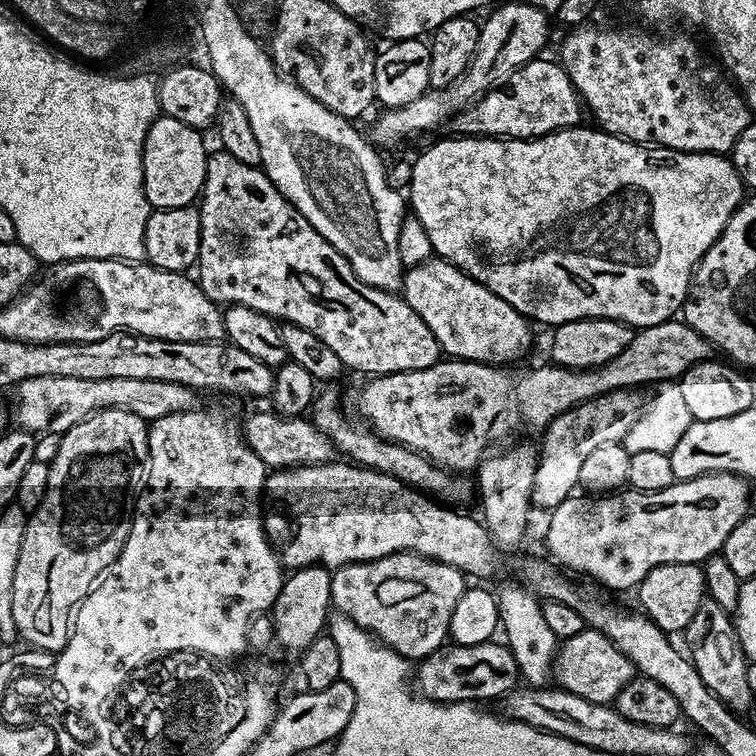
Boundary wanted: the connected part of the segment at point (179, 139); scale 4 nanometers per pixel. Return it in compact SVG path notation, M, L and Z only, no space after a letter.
M163 114L157 116L150 126L144 139L144 193L153 209L187 208L203 193L210 152L204 149L204 140L200 136L203 135L197 129L186 126L186 122L178 122L178 118Z

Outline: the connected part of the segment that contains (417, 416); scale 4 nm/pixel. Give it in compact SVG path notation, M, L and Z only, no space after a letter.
M673 318L639 329L622 354L597 368L532 368L516 377L510 372L503 372L505 369L500 366L474 360L442 358L434 366L422 370L380 374L369 379L372 381L361 390L360 412L365 416L363 419L370 425L371 431L381 440L391 440L393 444L411 448L453 474L468 474L479 469L480 461L489 455L490 450L507 445L511 436L518 435L520 424L536 434L543 433L549 422L566 410L577 408L587 400L594 400L616 389L636 390L640 388L639 384L655 386L661 382L675 381L699 360L709 359L713 352L712 345L702 338L702 334L698 334L698 330L685 324L683 319Z

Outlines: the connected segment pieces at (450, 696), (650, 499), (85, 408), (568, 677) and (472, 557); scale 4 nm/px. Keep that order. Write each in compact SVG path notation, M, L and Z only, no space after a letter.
M489 642L486 644L475 644L474 646L462 646L461 644L449 643L447 646L439 648L434 654L430 654L425 660L421 660L415 665L415 691L426 700L435 700L437 704L484 702L480 700L499 701L505 694L517 687L521 675L516 665L514 654L508 649L507 643L496 643L497 642Z
M707 472L693 480L677 480L666 490L637 492L617 490L611 494L573 494L551 509L548 520L547 555L565 569L585 572L608 588L635 589L650 570L667 564L702 564L717 555L738 522L749 515L750 484L732 472Z
M39 376L23 380L15 385L16 412L14 408L14 420L21 429L33 434L59 433L63 434L71 430L76 424L88 419L103 408L117 408L138 414L143 420L153 421L158 418L166 418L166 414L186 412L193 407L193 389L178 382L166 382L165 380L143 380L142 378L102 378L101 380L87 380L86 378L62 378L61 376Z
M586 626L578 634L559 641L554 661L555 683L570 694L578 694L578 698L586 698L586 702L612 704L633 675L630 658L626 658L626 654L598 630Z
M352 462L336 463L299 464L297 468L273 471L267 477L264 485L266 507L262 512L264 533L268 535L268 541L276 549L285 569L323 566L335 570L343 564L377 560L395 552L415 552L428 560L454 566L468 578L495 574L498 549L492 535L477 517L475 520L464 510L445 506L433 497L408 487L398 478L385 476L374 468L357 466Z

